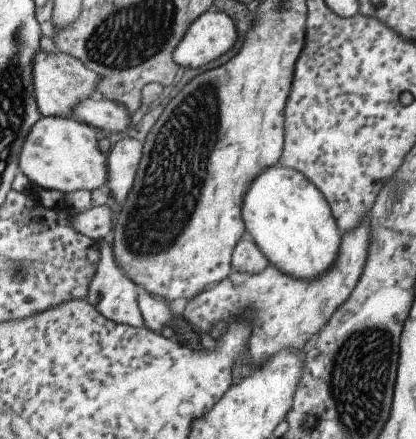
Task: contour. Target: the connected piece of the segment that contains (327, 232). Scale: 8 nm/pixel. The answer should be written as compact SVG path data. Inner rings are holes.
M281 164L266 169L249 189L242 212L253 240L271 264L289 276L314 279L336 262L341 238L339 226L320 189L302 172Z

